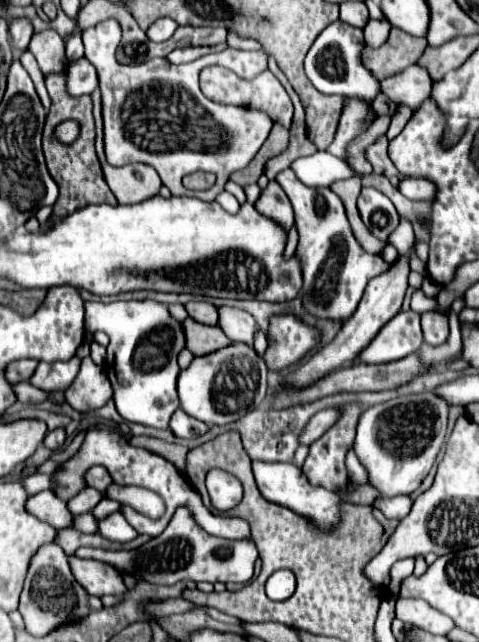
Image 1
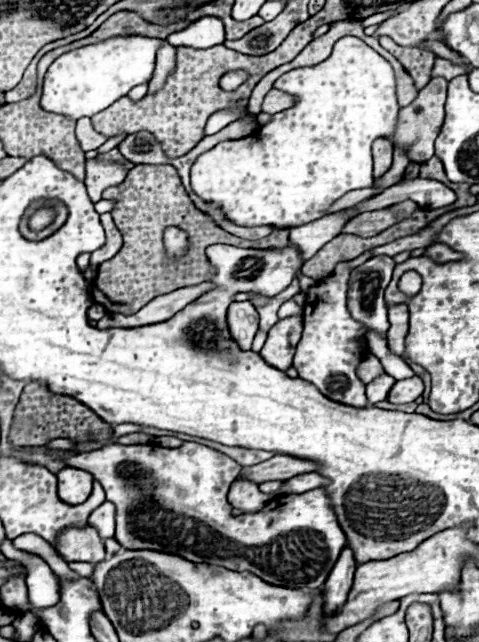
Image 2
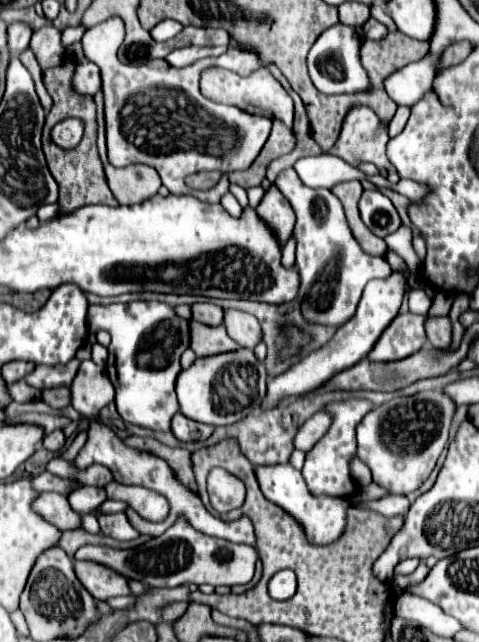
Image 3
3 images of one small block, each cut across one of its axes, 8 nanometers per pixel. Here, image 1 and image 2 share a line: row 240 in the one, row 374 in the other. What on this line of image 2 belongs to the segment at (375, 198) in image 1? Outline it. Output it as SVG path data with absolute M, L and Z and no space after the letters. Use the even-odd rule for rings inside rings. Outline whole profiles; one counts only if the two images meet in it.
M382 374L382 376L374 378L370 384L366 384L368 404L376 404L376 402L386 400L386 396L388 396L388 392L390 392L390 388L392 388L392 384L394 384L394 382L396 382L396 380L394 380L392 376Z

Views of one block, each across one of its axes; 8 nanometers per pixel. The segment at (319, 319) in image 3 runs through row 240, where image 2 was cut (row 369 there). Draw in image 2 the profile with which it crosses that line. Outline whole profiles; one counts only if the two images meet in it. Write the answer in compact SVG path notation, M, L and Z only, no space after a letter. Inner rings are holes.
M344 260L328 278L308 290L304 306L304 334L296 346L294 368L302 380L312 382L326 398L354 408L364 408L368 400L364 396L364 382L358 378L356 368L368 356L368 344L364 338L364 324L352 320L346 306L350 272L352 268L348 266L348 260Z

